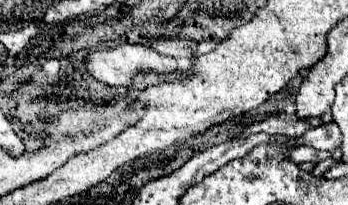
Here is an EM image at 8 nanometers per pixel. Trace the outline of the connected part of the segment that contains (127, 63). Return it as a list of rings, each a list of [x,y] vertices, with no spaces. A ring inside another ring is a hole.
[[[123,43],[113,49],[91,51],[85,57],[85,69],[107,85],[123,85],[129,87],[133,77],[141,71],[157,71],[171,73],[177,71],[177,61],[171,57],[163,57],[155,53],[147,45],[129,45]]]

